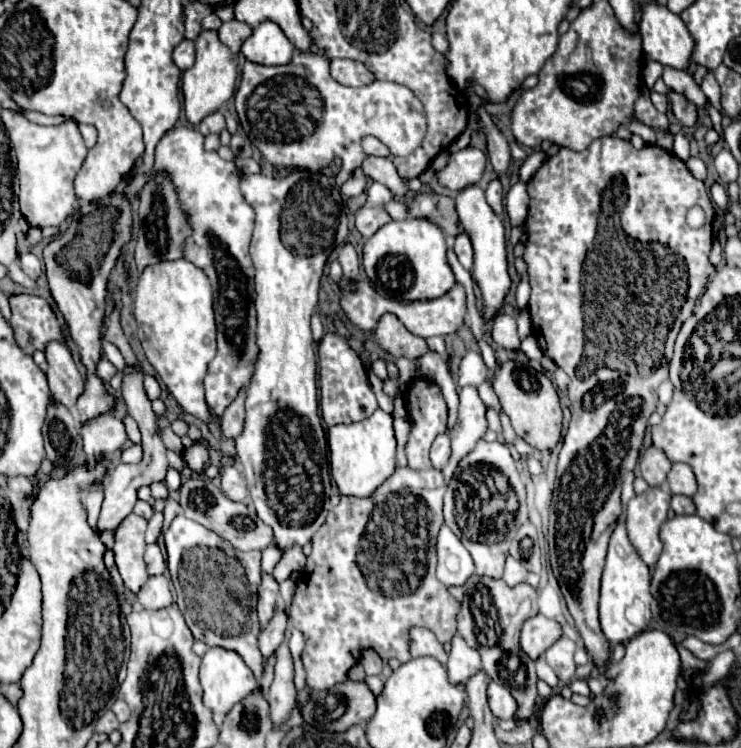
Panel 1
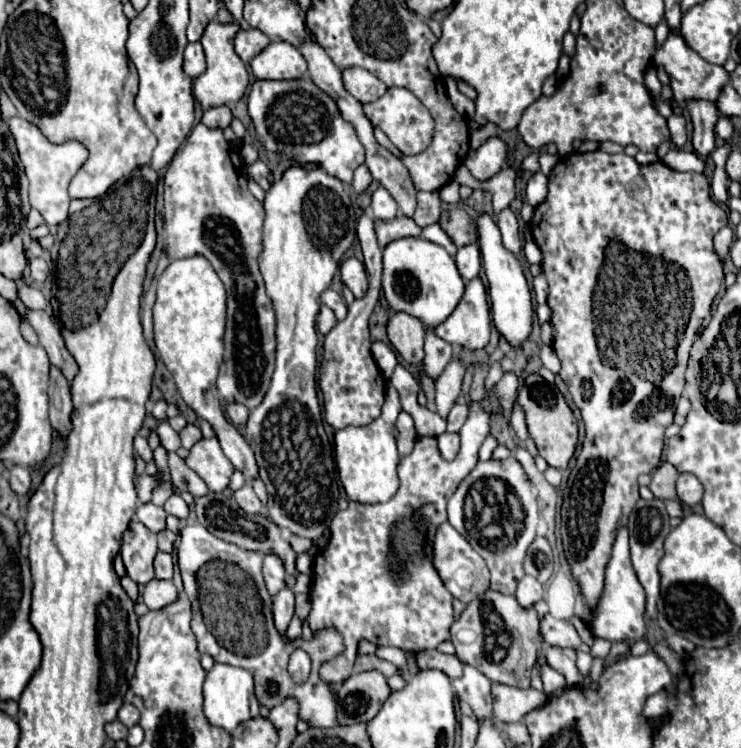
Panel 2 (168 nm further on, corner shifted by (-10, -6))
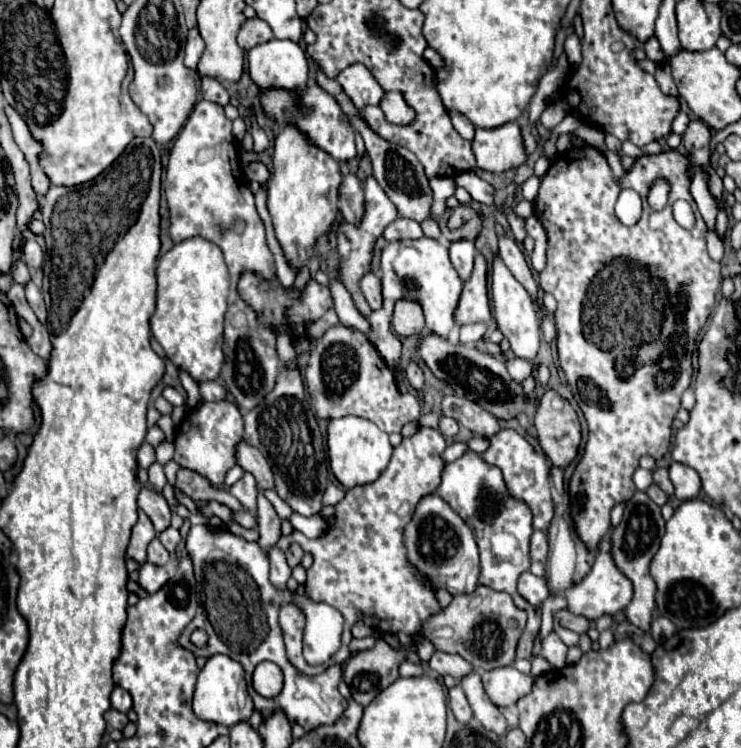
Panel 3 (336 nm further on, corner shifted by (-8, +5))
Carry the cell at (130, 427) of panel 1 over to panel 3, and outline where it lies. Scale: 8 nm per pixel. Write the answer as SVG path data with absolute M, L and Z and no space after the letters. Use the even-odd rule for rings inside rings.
M143 443L143 445L139 447L139 451L137 451L137 461L139 461L141 467L147 469L147 467L155 461L155 449L153 449L149 443Z

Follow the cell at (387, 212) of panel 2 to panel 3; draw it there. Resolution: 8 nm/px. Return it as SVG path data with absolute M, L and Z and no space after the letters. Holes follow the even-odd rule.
M367 177L363 189L365 189L365 217L363 217L359 227L347 225L347 223L343 227L339 225L339 229L337 229L337 251L339 251L341 259L343 259L343 263L341 263L341 281L349 289L349 293L353 295L353 301L355 301L357 309L367 317L371 313L371 307L367 305L367 301L365 301L365 297L363 297L363 293L359 289L359 279L369 271L375 239L383 233L385 225L389 225L391 221L397 219L397 207L391 203L391 199L381 189L381 185L375 181L375 177Z

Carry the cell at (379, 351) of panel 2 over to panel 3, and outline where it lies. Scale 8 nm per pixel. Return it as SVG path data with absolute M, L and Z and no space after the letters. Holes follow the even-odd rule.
M331 279L331 295L333 295L335 311L337 311L341 323L351 325L351 327L355 327L355 329L361 331L361 333L369 333L369 331L371 331L369 321L357 311L355 303L353 303L353 299L351 299L351 293L345 289L343 283Z

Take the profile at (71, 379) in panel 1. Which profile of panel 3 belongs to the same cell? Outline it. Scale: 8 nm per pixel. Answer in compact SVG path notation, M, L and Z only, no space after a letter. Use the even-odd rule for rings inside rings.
M27 283L27 285L25 285L25 293L27 293L27 303L29 303L31 309L35 311L37 319L39 319L41 323L45 323L45 321L47 321L47 309L45 309L41 291L39 291L33 283Z

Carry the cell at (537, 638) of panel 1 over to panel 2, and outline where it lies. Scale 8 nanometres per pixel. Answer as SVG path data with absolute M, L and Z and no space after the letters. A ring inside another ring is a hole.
M551 614L543 616L541 634L545 638L545 644L549 644L549 646L575 648L575 650L581 646L581 638L579 638L575 626L569 620L557 620Z

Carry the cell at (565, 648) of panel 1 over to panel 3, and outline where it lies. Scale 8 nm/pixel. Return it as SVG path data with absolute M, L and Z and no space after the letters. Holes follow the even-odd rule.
M551 631L543 641L541 641L541 655L555 667L561 669L565 665L565 655L567 655L567 645L561 641L561 637Z

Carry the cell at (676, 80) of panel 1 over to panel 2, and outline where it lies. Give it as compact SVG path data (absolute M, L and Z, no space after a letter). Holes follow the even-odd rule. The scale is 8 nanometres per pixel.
M707 100L687 102L691 122L693 122L693 148L699 156L707 158L715 148L715 122L717 106Z

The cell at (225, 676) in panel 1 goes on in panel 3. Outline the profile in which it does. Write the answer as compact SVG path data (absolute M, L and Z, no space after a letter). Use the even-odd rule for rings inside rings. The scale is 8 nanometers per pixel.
M213 655L207 665L201 669L197 677L197 689L193 697L193 711L203 721L213 721L221 725L235 725L237 721L243 721L251 717L254 712L254 704L248 693L248 684L244 679L243 665L227 655Z

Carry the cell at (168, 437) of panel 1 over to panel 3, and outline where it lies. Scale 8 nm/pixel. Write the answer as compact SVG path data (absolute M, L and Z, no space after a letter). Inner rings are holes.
M161 415L161 419L157 421L157 425L161 427L161 431L165 433L165 437L167 437L169 441L175 439L175 423L173 423L173 419L171 419L169 415Z

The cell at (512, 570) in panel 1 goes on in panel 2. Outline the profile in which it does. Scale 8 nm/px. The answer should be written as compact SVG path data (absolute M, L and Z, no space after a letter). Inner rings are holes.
M525 576L517 586L515 598L519 600L519 604L523 608L531 608L533 604L537 604L543 598L543 584L539 584L533 576Z

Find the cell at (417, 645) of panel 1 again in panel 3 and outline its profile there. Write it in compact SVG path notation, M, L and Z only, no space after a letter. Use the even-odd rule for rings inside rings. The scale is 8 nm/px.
M435 651L431 655L429 667L439 675L453 675L455 679L461 679L465 673L473 671L473 665L469 665L461 655L451 655L443 651Z

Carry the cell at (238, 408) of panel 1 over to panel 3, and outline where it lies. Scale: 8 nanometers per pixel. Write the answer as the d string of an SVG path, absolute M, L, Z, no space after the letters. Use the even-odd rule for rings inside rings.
M207 381L207 383L201 383L201 397L205 401L223 401L227 399L227 389L223 385L219 385L217 381Z

